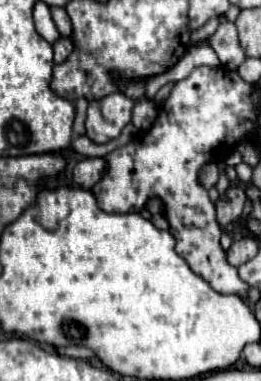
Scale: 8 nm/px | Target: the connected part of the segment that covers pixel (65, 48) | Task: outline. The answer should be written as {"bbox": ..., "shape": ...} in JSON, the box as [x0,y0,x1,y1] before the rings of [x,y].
{"bbox":[53,37,75,65],"shape":[[[61,37],[61,39],[53,45],[53,51],[55,51],[55,63],[59,65],[59,63],[67,61],[67,57],[71,55],[71,51],[73,51],[73,49],[75,49],[75,47],[73,47],[73,41],[71,41],[71,39]]]}

